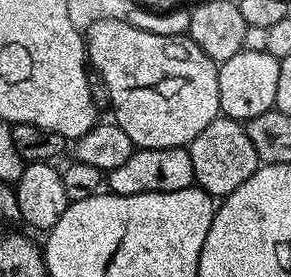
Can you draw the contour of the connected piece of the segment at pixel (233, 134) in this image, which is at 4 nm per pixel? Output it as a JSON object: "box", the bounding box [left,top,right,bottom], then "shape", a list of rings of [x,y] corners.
{"box":[187,115,261,199],"shape":[[[224,115],[210,122],[187,148],[193,162],[196,186],[217,199],[224,198],[247,181],[261,163],[244,124]]]}

